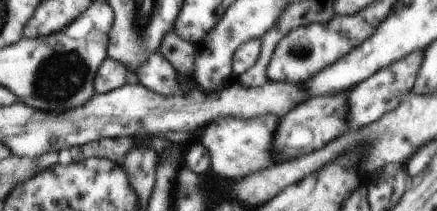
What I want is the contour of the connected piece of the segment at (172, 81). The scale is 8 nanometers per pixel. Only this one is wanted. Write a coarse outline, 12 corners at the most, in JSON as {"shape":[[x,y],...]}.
{"shape":[[152,52],[133,78],[152,93],[178,95],[172,64]]}

